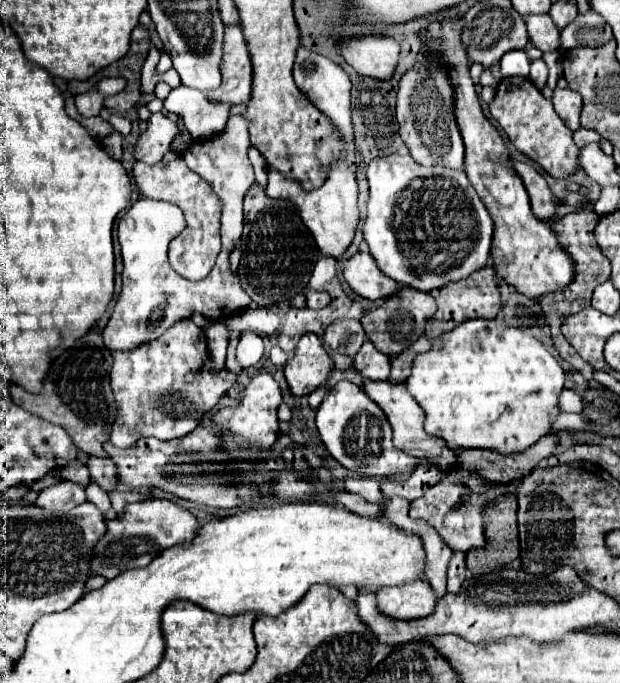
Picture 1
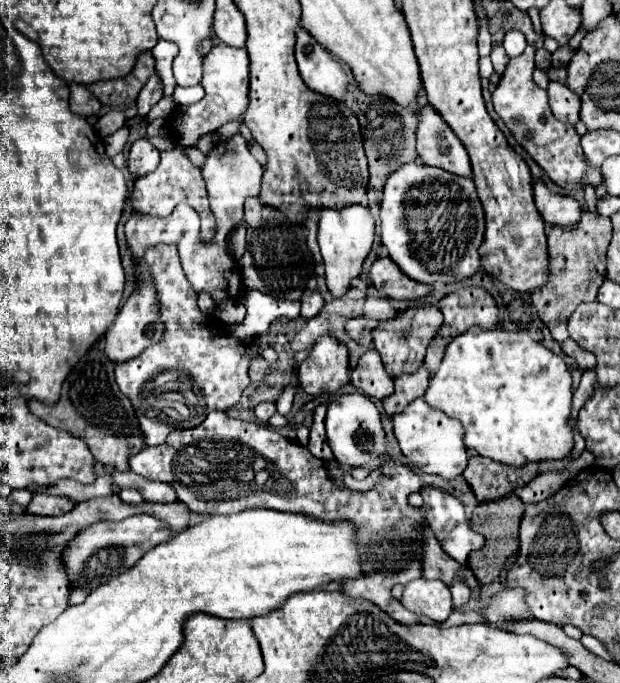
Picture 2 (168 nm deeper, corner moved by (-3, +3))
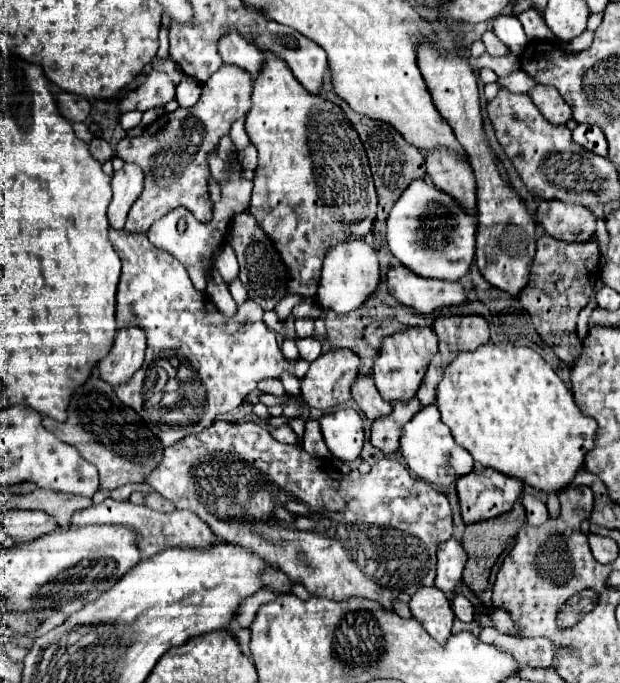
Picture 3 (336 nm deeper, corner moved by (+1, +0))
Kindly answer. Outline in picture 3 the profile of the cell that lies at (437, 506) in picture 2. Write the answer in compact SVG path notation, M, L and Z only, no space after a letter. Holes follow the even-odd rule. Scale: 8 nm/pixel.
M452 536L448 542L438 546L438 574L436 574L436 588L444 594L452 596L456 582L462 578L462 570L466 564L466 554L460 542Z

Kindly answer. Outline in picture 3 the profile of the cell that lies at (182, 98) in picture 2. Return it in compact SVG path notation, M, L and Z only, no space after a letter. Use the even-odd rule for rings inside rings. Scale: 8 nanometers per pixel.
M184 76L182 82L176 86L176 100L180 106L190 108L198 102L200 92L202 92L202 82L196 82L196 78Z

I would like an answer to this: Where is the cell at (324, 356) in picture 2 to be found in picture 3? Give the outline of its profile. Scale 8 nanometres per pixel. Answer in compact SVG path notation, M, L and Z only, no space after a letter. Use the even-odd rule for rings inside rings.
M336 348L336 350L328 350L328 352L320 354L320 358L316 358L316 362L310 364L310 370L300 380L300 386L302 386L300 400L304 404L308 404L310 408L318 408L318 410L330 410L334 406L348 402L350 386L356 380L358 366L360 366L360 358L348 348Z

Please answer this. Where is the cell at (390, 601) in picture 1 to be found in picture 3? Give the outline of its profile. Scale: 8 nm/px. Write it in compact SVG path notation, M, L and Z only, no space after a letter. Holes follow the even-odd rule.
M424 586L424 590L416 590L410 598L410 612L416 620L422 622L424 630L440 644L446 642L452 630L454 612L450 608L450 600L442 590L434 586Z

